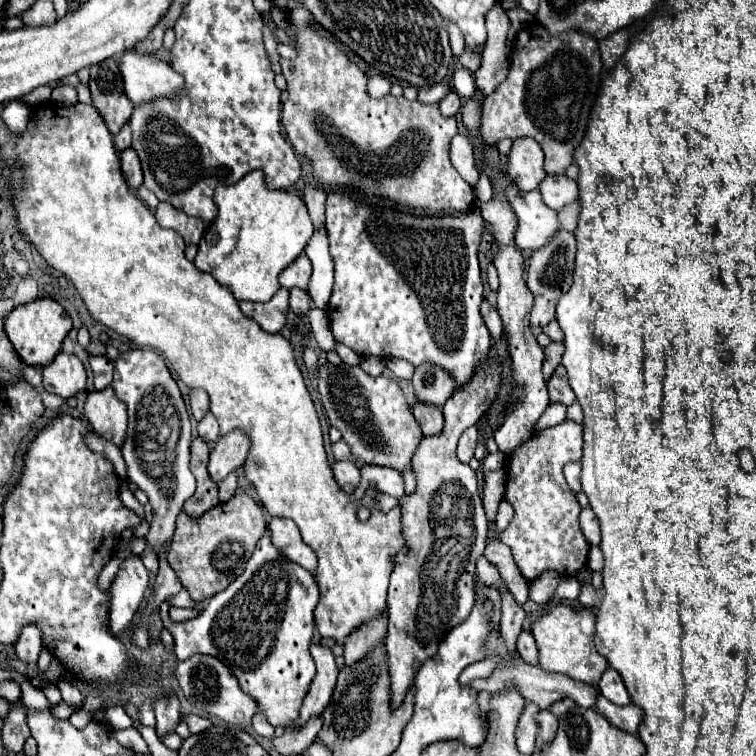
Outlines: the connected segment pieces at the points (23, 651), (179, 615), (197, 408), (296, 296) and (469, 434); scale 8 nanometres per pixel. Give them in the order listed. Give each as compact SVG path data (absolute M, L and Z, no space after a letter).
M30 624L22 630L14 646L20 660L24 660L26 664L36 664L40 648L42 648L42 634L38 632L38 628L34 628L34 624Z
M170 608L170 618L176 622L182 622L186 618L194 618L198 614L200 614L198 608Z
M192 388L190 390L190 410L192 410L192 416L196 420L202 420L202 416L208 412L208 408L210 408L208 394L202 388Z
M292 288L290 290L290 310L298 316L304 316L310 310L310 296L302 288Z
M470 426L466 432L462 432L460 440L458 440L458 460L468 464L474 458L474 448L476 448L476 440L478 440L478 432L476 426Z

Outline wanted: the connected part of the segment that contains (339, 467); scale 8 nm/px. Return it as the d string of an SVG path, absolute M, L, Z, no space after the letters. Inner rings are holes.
M342 460L342 462L334 462L332 466L332 472L334 472L334 478L338 482L338 486L344 490L344 492L354 492L358 482L360 482L360 470L350 462L350 460Z

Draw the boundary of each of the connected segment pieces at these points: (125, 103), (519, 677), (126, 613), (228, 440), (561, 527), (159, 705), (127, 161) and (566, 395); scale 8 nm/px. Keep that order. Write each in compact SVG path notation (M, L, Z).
M108 58L100 64L90 66L88 88L92 106L104 118L108 130L112 134L118 134L118 130L128 122L134 108L134 104L130 104L130 98L124 96L118 62L114 58Z
M520 662L510 666L510 668L494 668L490 678L484 678L484 680L474 680L470 686L476 688L476 690L488 690L488 692L500 692L502 688L506 688L506 684L518 684L518 692L522 692L522 698L526 702L534 702L538 704L540 708L548 708L550 704L562 700L562 698L570 698L574 700L578 706L582 708L592 708L594 706L594 700L598 696L598 690L590 684L584 684L584 682L576 682L564 674L550 674L550 672L544 672L542 668L538 666L530 666L526 662Z
M132 554L120 564L120 570L110 586L110 632L120 634L130 626L146 588L148 570L144 568L142 558Z
M228 432L220 436L214 450L210 452L208 472L214 482L222 482L232 470L244 466L246 456L250 452L250 438L244 432Z
M564 420L558 426L536 432L506 460L508 480L504 500L512 504L514 518L500 534L500 540L510 546L512 558L528 582L546 570L554 570L560 576L574 576L588 562L590 544L578 526L578 514L582 508L562 474L562 466L566 462L580 458L582 426L572 420Z
M170 696L168 700L154 700L154 712L156 712L156 732L160 736L174 732L174 728L180 722L180 702L176 696Z
M126 148L120 154L120 162L122 162L122 176L124 176L126 184L138 190L142 186L142 168L140 168L140 160L138 160L136 152L132 148Z
M558 366L556 372L552 374L552 378L548 380L548 394L550 394L550 402L562 402L566 406L570 406L574 402L576 396L568 384L564 366Z

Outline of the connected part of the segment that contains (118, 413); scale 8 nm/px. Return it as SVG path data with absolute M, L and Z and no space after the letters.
M106 386L104 390L94 390L88 394L84 404L84 416L90 424L90 428L100 434L102 438L122 444L126 436L126 404L122 404L114 396L114 388Z

